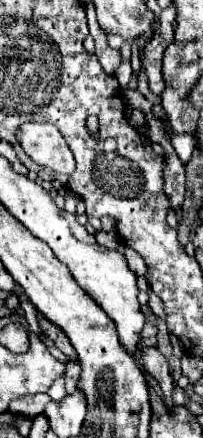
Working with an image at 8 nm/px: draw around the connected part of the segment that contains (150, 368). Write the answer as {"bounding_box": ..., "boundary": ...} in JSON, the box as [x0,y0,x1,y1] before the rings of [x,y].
{"bounding_box":[140,346,174,406],"boundary":[[[144,346],[142,348],[142,356],[140,356],[140,364],[144,366],[146,372],[150,372],[150,376],[154,376],[166,396],[166,404],[172,406],[172,388],[174,382],[168,374],[168,360],[160,354],[160,350],[156,346]]]}

